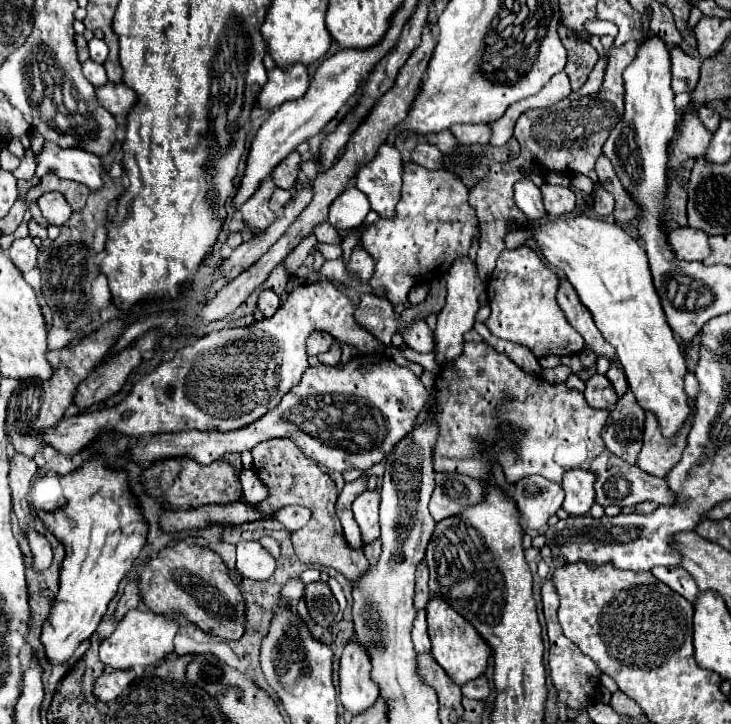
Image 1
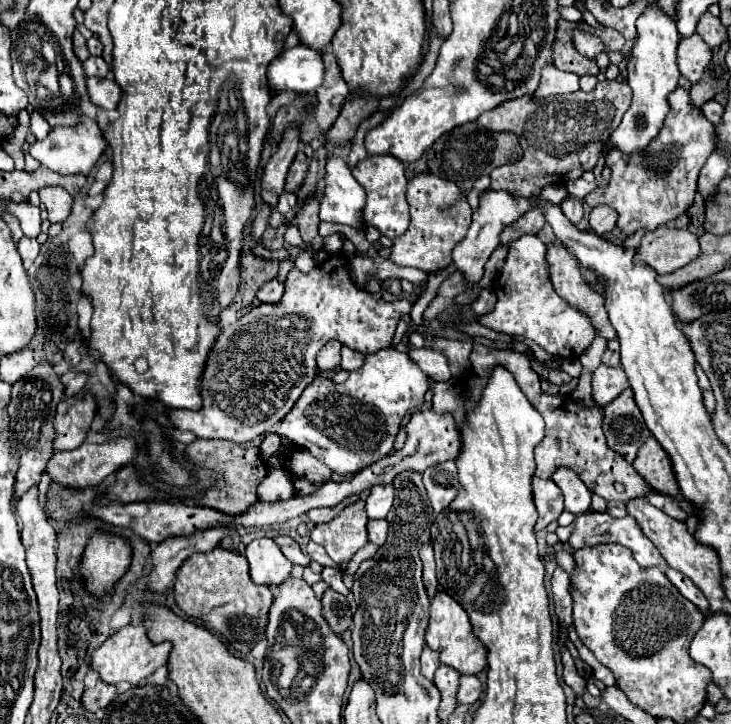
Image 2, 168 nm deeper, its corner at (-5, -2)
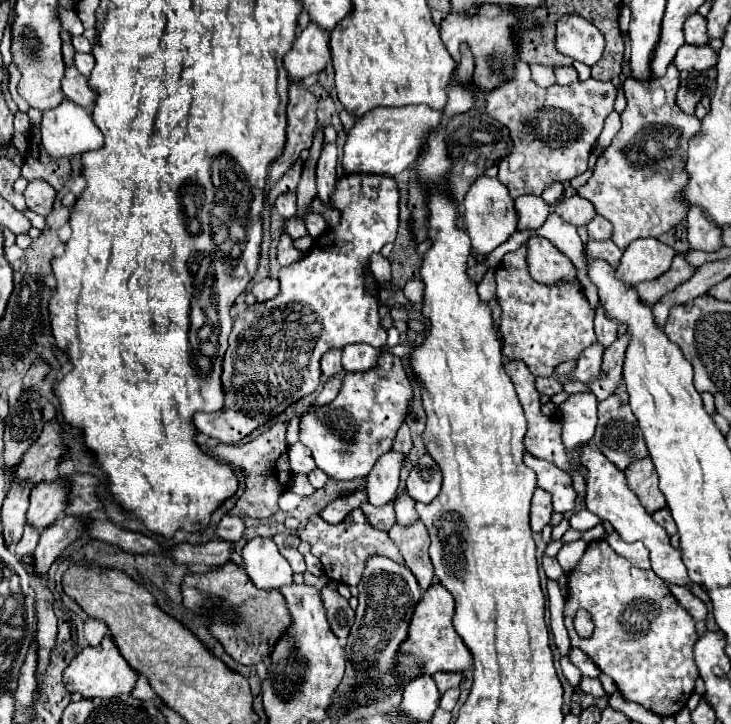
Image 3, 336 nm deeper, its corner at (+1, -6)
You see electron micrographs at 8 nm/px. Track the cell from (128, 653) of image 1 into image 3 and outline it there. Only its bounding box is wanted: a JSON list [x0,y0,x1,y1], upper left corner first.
[62,636,138,700]

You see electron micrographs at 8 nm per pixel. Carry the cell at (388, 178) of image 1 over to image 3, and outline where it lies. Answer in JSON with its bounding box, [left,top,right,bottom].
[196,176,398,444]

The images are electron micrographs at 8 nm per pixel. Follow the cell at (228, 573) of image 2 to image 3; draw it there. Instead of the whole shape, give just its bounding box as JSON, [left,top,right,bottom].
[182,562,292,664]

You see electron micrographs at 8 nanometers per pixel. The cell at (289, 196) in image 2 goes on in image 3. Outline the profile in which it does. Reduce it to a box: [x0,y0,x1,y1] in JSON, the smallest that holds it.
[274,194,296,218]

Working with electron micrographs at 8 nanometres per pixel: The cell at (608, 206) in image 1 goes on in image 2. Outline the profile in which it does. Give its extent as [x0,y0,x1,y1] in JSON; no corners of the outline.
[588,204,618,236]

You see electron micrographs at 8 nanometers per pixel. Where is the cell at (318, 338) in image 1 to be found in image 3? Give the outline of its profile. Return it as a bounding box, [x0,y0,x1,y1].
[322,350,342,378]

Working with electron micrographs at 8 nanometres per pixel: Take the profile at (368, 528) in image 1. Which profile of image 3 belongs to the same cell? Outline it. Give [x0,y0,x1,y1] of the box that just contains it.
[368,450,406,506]

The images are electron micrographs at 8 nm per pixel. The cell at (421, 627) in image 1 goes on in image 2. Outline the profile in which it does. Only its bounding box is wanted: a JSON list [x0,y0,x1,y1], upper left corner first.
[420,646,440,680]

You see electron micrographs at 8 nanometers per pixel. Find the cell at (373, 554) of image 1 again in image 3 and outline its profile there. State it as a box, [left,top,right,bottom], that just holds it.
[362,500,396,530]

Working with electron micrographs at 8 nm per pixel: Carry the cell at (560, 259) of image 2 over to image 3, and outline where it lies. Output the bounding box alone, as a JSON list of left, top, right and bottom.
[526,236,576,284]

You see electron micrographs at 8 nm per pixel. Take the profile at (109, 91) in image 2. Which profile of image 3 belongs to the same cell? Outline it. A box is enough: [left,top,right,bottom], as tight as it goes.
[62,66,94,108]

